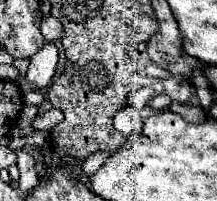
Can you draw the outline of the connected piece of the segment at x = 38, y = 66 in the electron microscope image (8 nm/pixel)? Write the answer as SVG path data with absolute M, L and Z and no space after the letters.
M45 43L31 59L27 69L27 81L35 83L39 89L51 83L59 61L59 50L53 43Z

